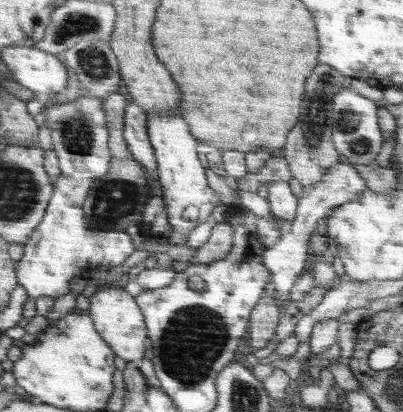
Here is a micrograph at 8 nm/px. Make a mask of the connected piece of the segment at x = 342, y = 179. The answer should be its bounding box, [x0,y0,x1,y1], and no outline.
[263,161,366,309]

